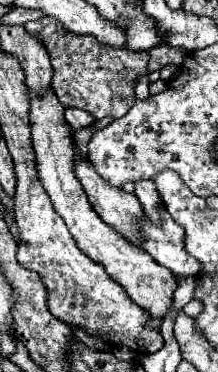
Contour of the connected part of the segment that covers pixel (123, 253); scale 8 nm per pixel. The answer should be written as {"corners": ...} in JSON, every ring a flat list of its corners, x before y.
{"corners":[[29,90,29,122,31,122,31,140,33,150,37,156,37,176,41,180,41,186,51,198,51,204,55,212,65,220,69,232,73,234,77,246,95,262,103,264,105,272,125,288,125,292,147,310,151,316,157,316,163,320,173,304,173,292,177,290,177,280,173,280,173,274,157,264,147,252,135,248,129,244,121,234,113,232,109,224,105,224,97,212,93,212,93,206,87,200,87,194,75,174,75,150,73,150,73,128,65,122,63,116,63,104,55,96,55,92,45,92,45,96]]}

